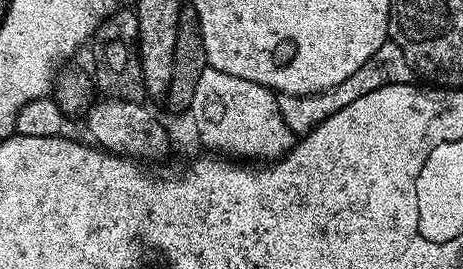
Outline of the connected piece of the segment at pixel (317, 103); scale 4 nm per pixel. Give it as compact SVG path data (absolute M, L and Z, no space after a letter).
M389 41L382 45L382 49L378 49L378 53L374 53L374 57L370 57L370 61L366 61L366 65L362 65L362 69L357 69L352 76L346 77L346 81L342 81L342 85L334 85L334 89L326 89L316 95L277 94L276 99L284 122L294 135L299 137L311 133L314 127L322 121L326 121L326 117L346 109L346 105L350 105L350 101L358 101L358 97L362 97L364 93L382 89L382 85L411 83L413 79L414 72L410 61L406 61L406 53L402 53L402 49L397 43Z

